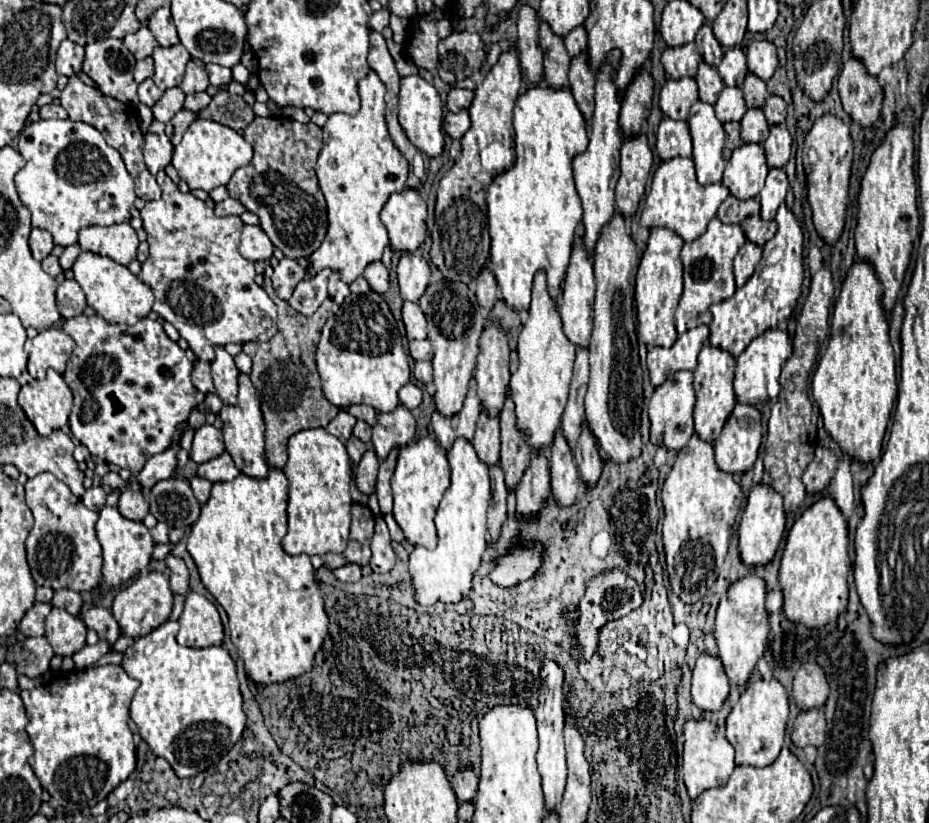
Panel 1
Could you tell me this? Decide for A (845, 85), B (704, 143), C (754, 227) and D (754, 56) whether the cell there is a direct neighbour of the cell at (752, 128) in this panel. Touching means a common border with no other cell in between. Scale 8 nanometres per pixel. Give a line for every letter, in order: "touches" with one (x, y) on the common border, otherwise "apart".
A: apart
B: apart
C: apart
D: apart

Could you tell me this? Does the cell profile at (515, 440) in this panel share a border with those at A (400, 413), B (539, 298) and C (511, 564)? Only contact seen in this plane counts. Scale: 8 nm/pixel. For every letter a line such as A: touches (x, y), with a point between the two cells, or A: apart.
A: apart
B: touches (516, 421)
C: apart

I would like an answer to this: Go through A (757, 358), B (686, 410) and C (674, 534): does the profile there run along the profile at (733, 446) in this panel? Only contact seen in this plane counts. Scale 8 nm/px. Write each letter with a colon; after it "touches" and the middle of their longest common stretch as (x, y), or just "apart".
A: touches (746, 403)
B: apart
C: touches (717, 465)

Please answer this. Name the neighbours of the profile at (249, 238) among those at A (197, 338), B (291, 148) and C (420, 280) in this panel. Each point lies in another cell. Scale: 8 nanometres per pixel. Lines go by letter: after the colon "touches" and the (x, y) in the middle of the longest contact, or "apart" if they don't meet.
A: touches (239, 250)
B: touches (267, 235)
C: apart

